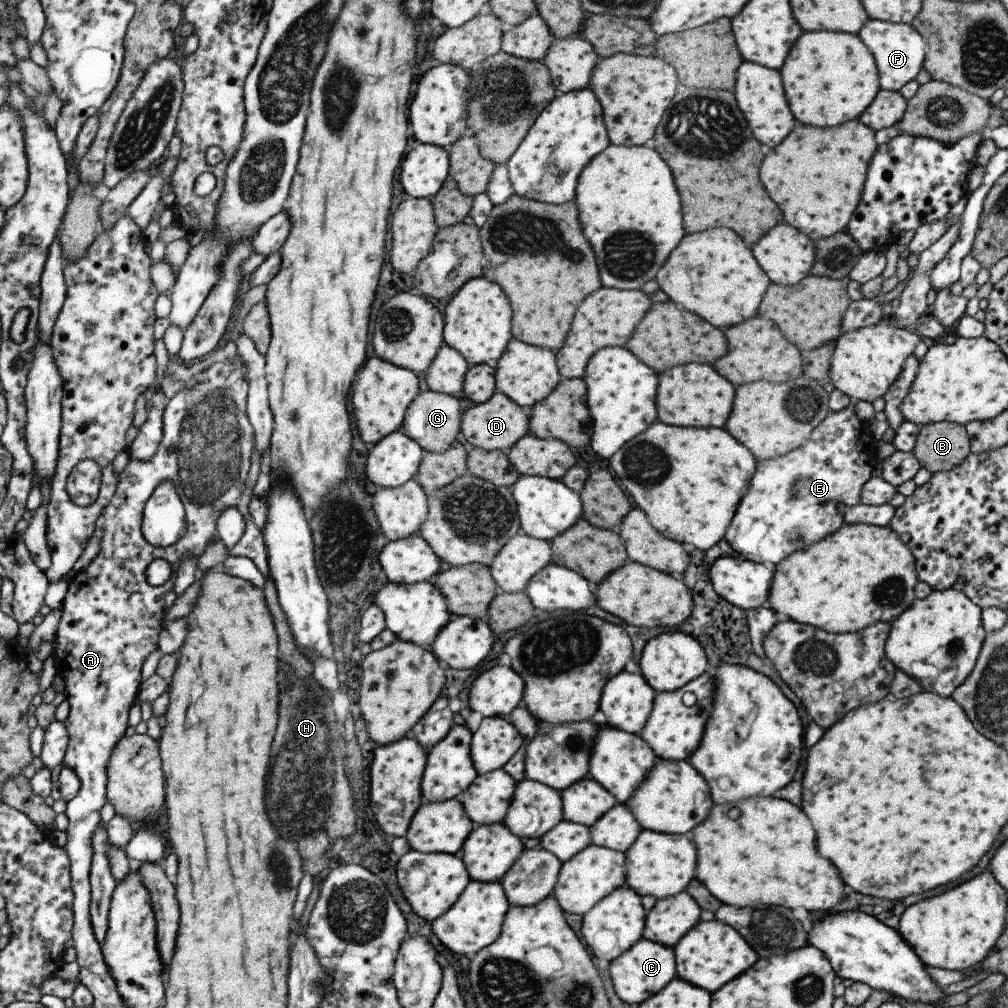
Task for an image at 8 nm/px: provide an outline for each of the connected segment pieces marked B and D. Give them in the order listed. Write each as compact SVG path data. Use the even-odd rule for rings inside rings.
M943 421L920 426L911 453L931 475L951 470L970 453L964 425Z
M495 390L485 402L471 406L462 413L459 434L463 436L469 447L507 452L515 441L528 433L528 414L528 411Z

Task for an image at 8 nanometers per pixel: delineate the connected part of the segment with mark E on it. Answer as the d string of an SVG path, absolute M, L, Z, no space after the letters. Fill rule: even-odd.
M853 403L839 411L830 411L804 443L781 456L756 461L755 470L748 480L748 488L735 507L731 522L724 532L729 546L748 561L774 566L793 551L807 548L842 526L845 508L859 504L859 491L871 476L877 464L876 441L866 429L866 423L855 415Z

